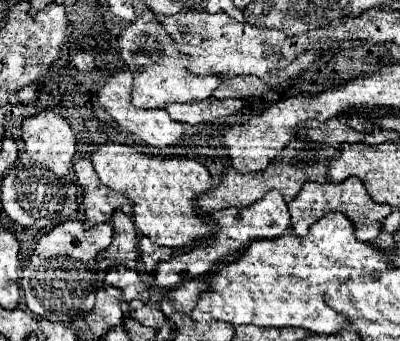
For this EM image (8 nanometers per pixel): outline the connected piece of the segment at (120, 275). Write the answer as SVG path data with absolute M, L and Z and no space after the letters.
M122 265L118 267L112 267L108 273L106 273L106 279L104 279L108 285L114 285L118 287L122 293L124 293L124 299L130 303L132 299L140 299L144 303L148 303L150 299L150 291L146 287L146 283L142 281L142 275L134 269L126 269Z

